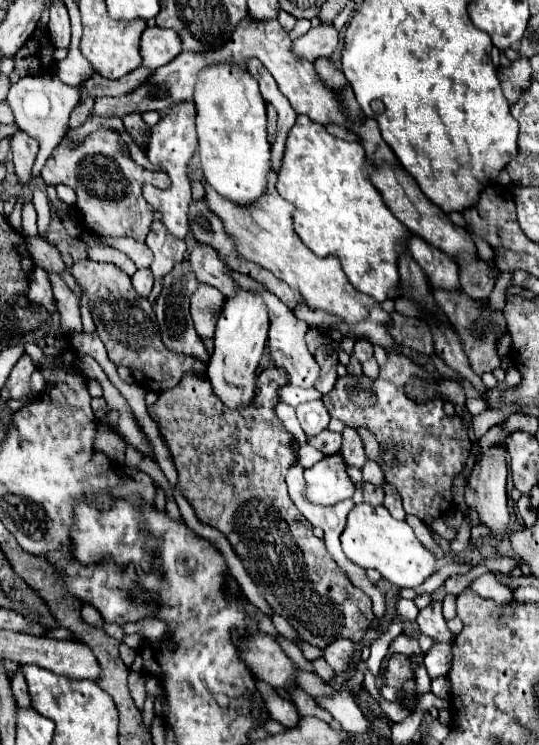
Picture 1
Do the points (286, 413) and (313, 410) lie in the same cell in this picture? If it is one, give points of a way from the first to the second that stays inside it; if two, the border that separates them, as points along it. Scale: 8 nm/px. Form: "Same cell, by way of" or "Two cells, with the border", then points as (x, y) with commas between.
Two cells, with the border (296, 408), (296, 417), (298, 417), (298, 421), (300, 421), (300, 425), (304, 430), (304, 433), (307, 434), (307, 436)

